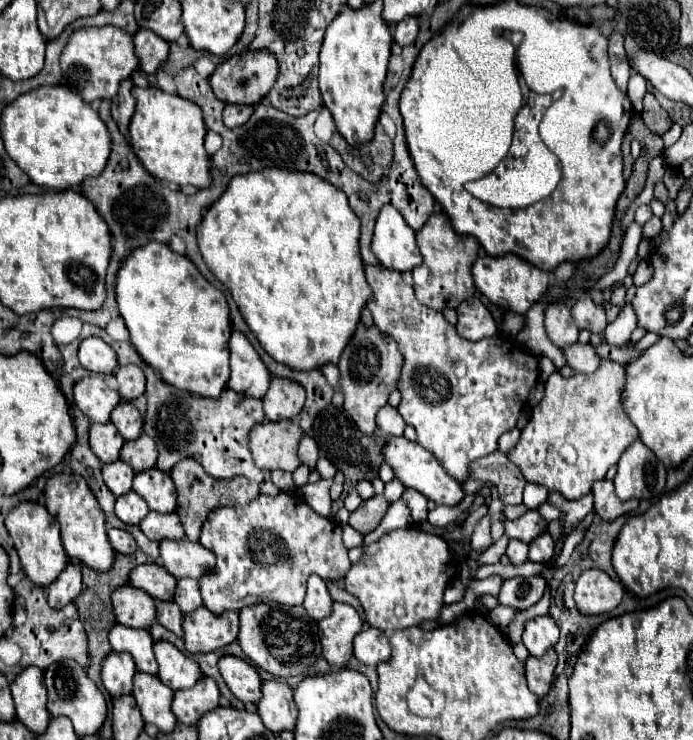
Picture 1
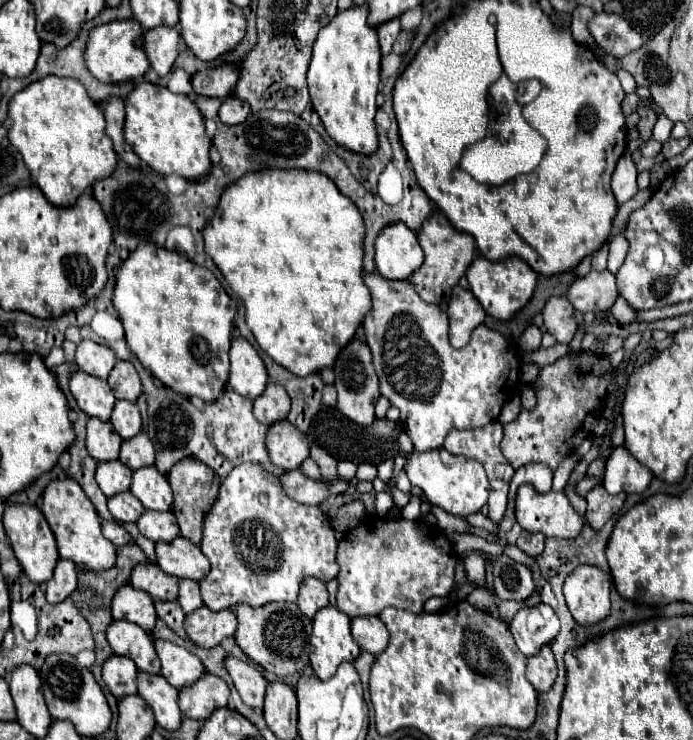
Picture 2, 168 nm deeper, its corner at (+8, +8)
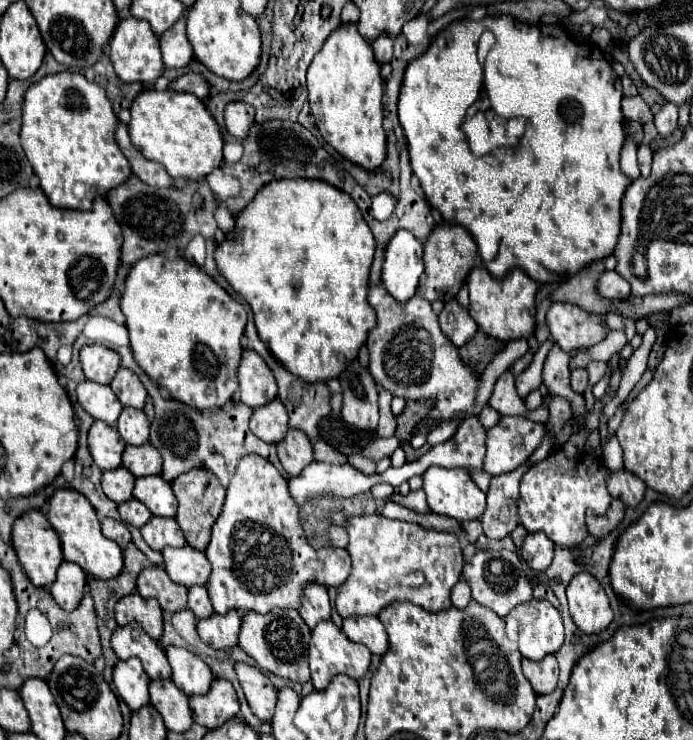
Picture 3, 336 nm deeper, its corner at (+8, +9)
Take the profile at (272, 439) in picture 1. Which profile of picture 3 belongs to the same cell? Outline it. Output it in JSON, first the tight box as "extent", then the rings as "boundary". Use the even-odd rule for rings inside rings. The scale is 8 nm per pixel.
{"extent":[276,429,314,477],"boundary":[[[288,429],[284,441],[280,441],[276,447],[280,463],[288,473],[288,477],[300,475],[300,471],[314,461],[312,443],[300,429]]]}

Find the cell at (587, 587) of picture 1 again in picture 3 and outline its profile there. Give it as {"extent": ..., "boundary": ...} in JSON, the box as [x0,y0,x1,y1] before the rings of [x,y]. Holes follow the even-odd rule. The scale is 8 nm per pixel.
{"extent":[566,573,612,635],"boundary":[[[578,573],[572,577],[566,593],[572,621],[580,631],[592,635],[604,631],[612,623],[608,595],[590,573]]]}

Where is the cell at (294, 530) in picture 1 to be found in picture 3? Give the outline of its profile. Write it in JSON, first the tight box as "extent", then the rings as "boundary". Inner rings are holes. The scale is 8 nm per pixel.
{"extent":[206,455,350,615],"boundary":[[[258,455],[242,457],[238,463],[222,513],[212,527],[206,557],[212,563],[206,589],[220,615],[230,609],[262,615],[272,609],[298,609],[306,583],[338,587],[350,573],[346,549],[312,549],[308,545],[298,523],[298,505],[288,491],[288,479]]]}

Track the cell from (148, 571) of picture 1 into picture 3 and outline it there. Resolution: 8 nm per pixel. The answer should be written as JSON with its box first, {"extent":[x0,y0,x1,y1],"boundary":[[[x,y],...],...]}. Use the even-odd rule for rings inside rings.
{"extent":[138,567,188,613],"boundary":[[[148,567],[138,577],[138,593],[146,599],[156,599],[166,613],[186,609],[188,587],[174,583],[162,567]]]}

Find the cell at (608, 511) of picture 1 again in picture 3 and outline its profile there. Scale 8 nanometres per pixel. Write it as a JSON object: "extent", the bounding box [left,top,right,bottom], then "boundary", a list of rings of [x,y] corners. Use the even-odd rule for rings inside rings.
{"extent":[588,499,624,539],"boundary":[[[612,499],[610,509],[606,511],[606,515],[596,517],[594,521],[588,521],[588,533],[594,539],[602,539],[608,533],[612,533],[620,525],[622,519],[624,519],[624,503],[618,501],[618,499]]]}

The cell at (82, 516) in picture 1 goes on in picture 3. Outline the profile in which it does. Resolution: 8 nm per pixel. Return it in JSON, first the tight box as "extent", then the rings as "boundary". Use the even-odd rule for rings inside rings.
{"extent":[46,489,122,579],"boundary":[[[58,489],[48,501],[46,517],[60,535],[62,553],[66,561],[78,563],[86,573],[96,579],[112,579],[120,573],[122,549],[102,535],[96,511],[92,509],[92,505],[88,505],[88,501],[84,501],[84,497],[80,497],[80,493],[76,493],[74,489]]]}

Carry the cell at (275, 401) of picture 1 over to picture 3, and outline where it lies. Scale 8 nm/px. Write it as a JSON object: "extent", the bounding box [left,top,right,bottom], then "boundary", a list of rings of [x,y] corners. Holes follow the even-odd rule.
{"extent":[250,399,288,443],"boundary":[[[280,399],[254,409],[250,429],[266,443],[280,443],[284,439],[284,433],[288,431],[288,411],[280,403]]]}

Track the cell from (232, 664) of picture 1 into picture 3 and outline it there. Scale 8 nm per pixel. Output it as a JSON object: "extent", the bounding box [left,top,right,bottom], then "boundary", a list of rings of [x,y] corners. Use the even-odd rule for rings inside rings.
{"extent":[236,663,278,723],"boundary":[[[244,663],[236,665],[236,675],[238,675],[238,681],[242,685],[242,691],[246,695],[246,701],[250,705],[252,713],[260,721],[270,723],[276,701],[278,701],[276,687],[268,681],[268,677],[260,669],[244,665]]]}

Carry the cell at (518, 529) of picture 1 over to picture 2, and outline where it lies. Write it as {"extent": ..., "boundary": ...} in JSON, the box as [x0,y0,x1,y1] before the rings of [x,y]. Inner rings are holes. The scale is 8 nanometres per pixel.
{"extent":[516,484,584,538],"boundary":[[[524,484],[516,494],[516,522],[528,532],[576,538],[584,518],[574,512],[564,492],[550,490],[548,494],[540,494],[530,484]]]}

